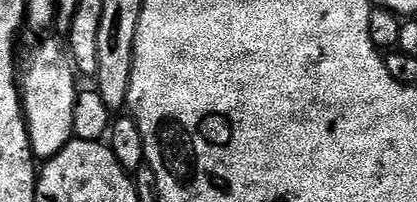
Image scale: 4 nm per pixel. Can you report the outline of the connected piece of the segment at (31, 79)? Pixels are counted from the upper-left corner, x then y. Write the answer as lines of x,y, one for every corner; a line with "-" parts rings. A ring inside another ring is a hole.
45,40
29,56
29,61
24,61
23,71
19,76
21,85
21,101
25,107
25,121
31,138
31,150
38,161
50,160
59,150
63,150
75,139
73,134
73,123
75,122
75,102
79,91
78,73
73,67
72,60
64,43
57,40

